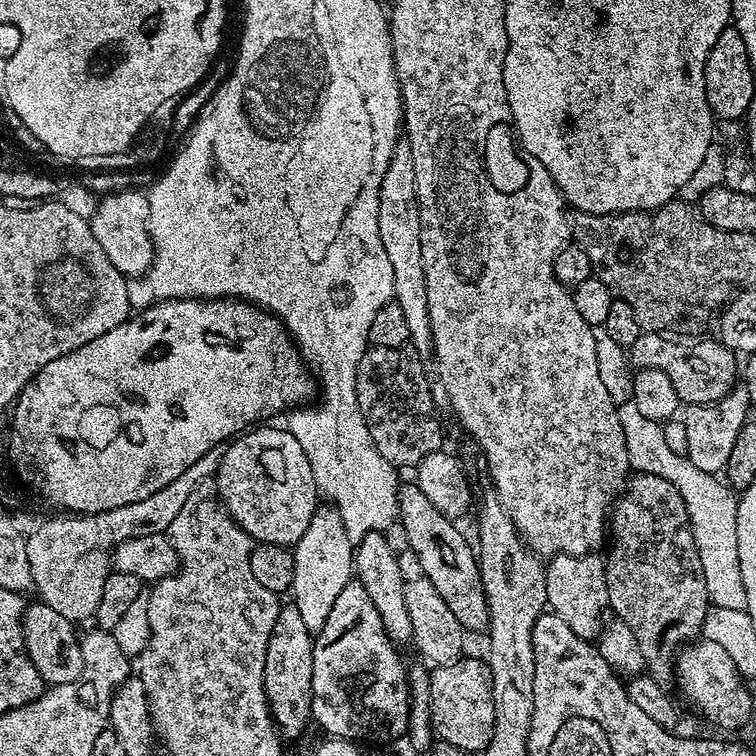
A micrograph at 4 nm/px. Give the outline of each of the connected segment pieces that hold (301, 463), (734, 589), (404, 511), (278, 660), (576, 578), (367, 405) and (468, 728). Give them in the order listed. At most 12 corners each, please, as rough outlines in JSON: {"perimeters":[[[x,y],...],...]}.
{"perimeters":[[[287,427],[224,448],[221,504],[261,544],[295,546],[318,507]],[[619,405],[629,469],[682,494],[709,601],[744,610],[737,493]],[[415,482],[398,520],[419,571],[465,633],[483,633],[480,561]],[[283,605],[267,646],[268,709],[285,737],[310,724],[314,634]],[[597,553],[556,555],[545,567],[551,611],[589,642],[608,608]],[[369,346],[362,418],[378,454],[415,469],[445,447],[425,361]],[[462,658],[430,672],[432,727],[483,753],[494,734],[492,671]]]}

